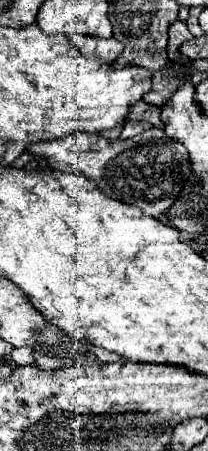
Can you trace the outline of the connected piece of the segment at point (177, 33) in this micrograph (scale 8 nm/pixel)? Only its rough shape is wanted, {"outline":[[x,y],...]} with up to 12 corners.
{"outline":[[176,20],[168,30],[168,58],[180,54],[180,44],[192,34],[184,20]]}

